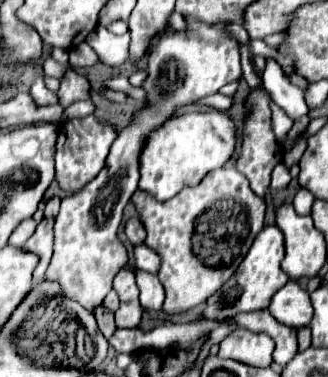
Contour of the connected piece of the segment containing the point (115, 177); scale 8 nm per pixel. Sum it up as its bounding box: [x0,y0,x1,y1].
[46,16,242,310]

